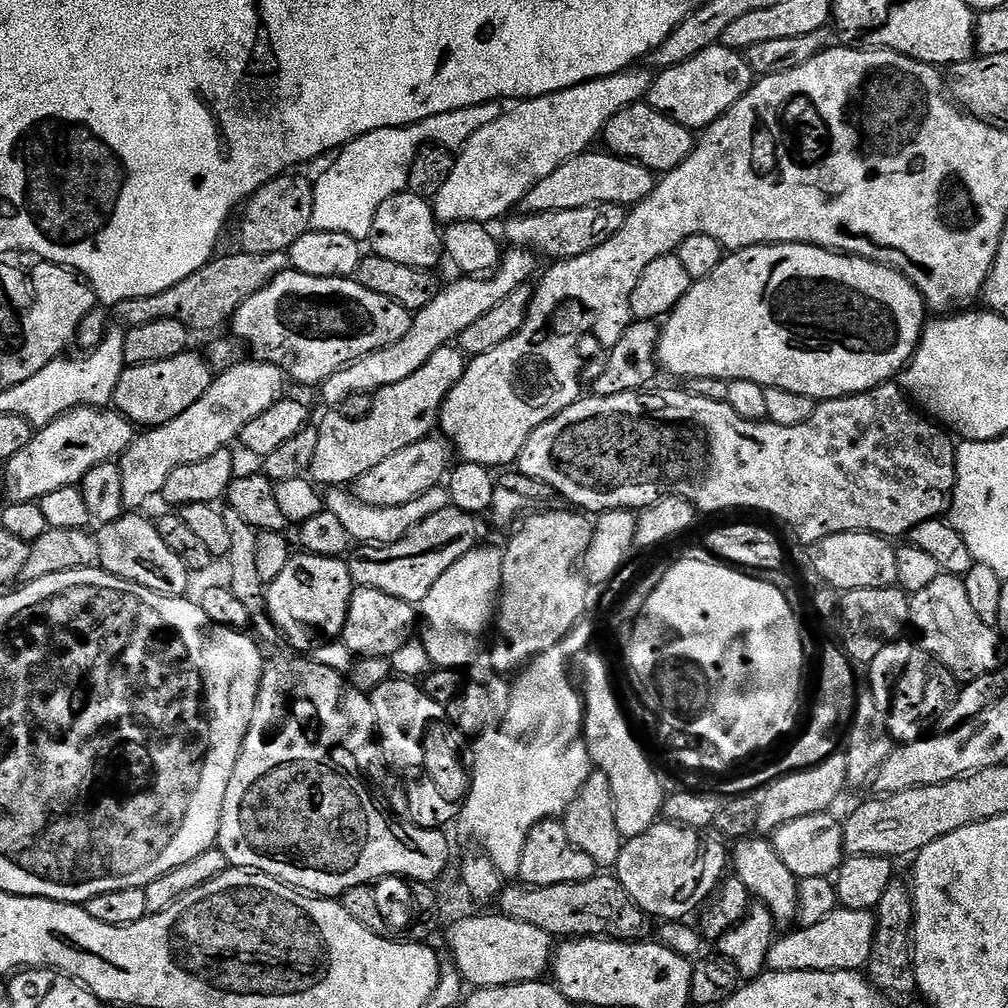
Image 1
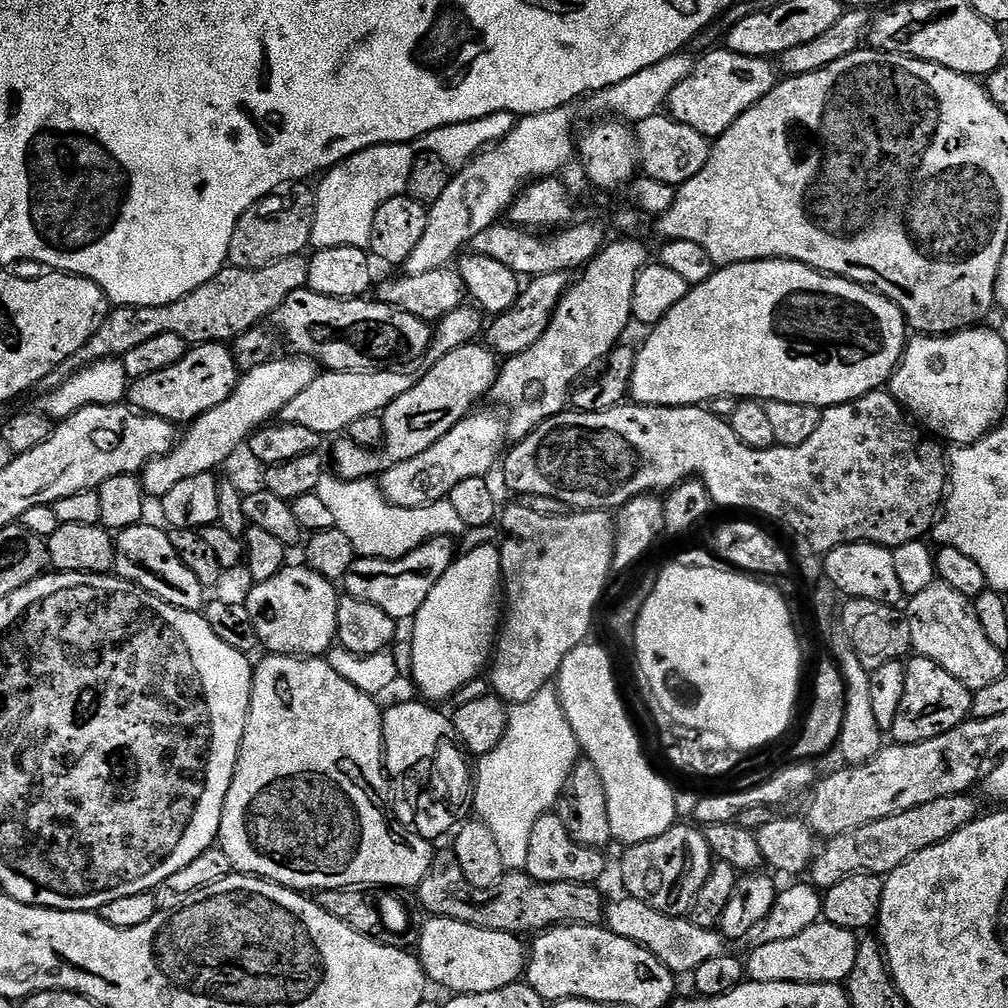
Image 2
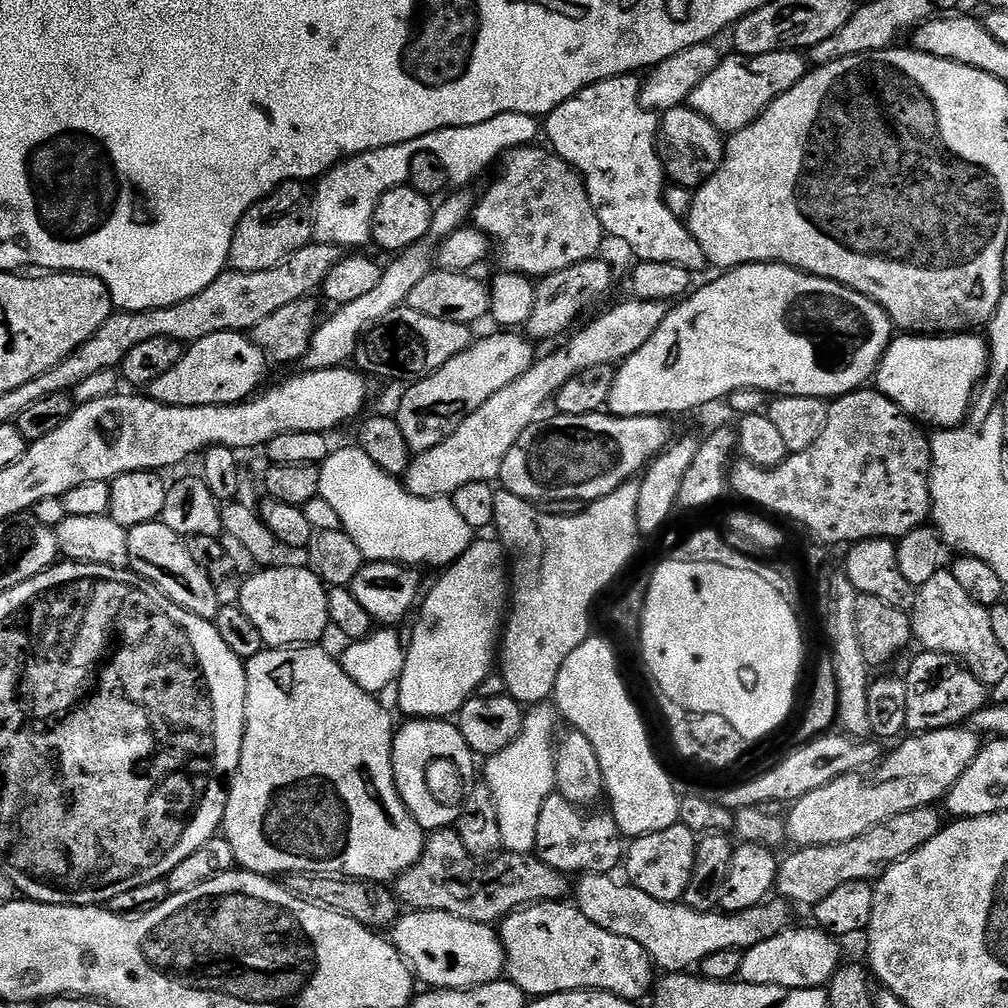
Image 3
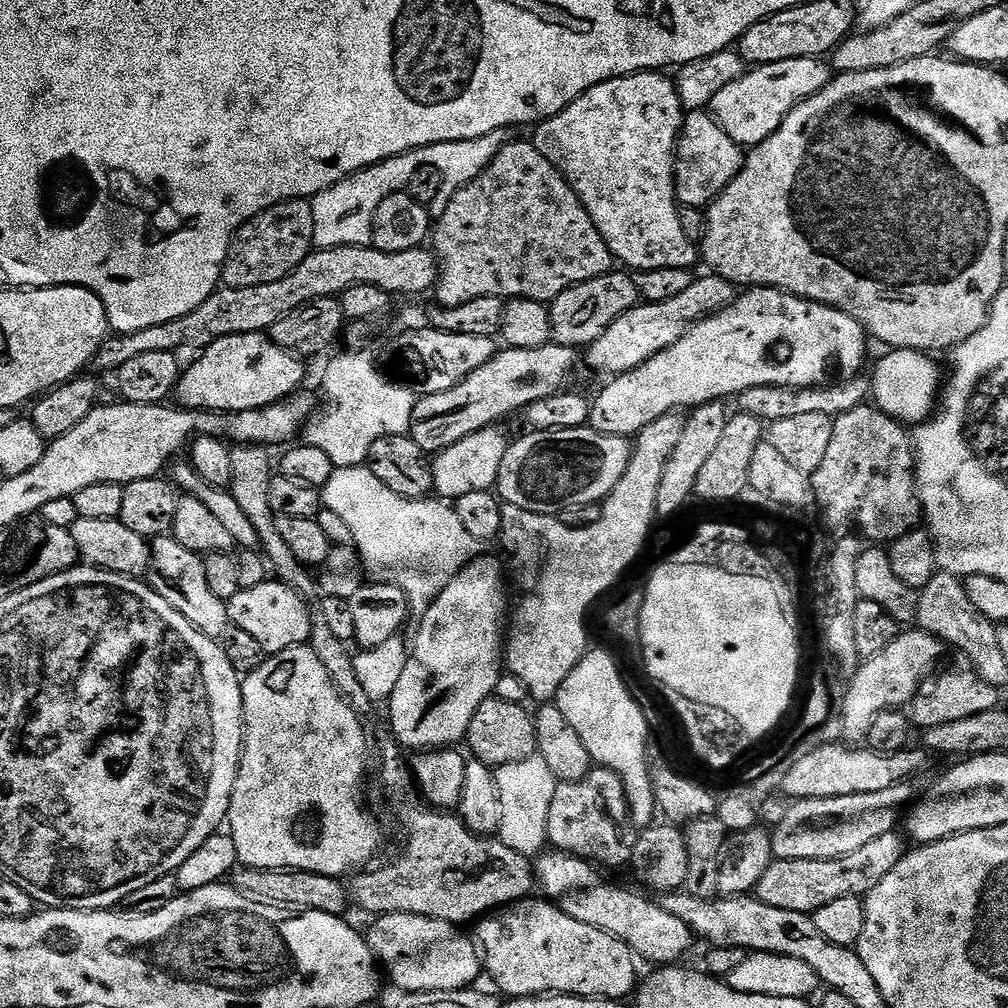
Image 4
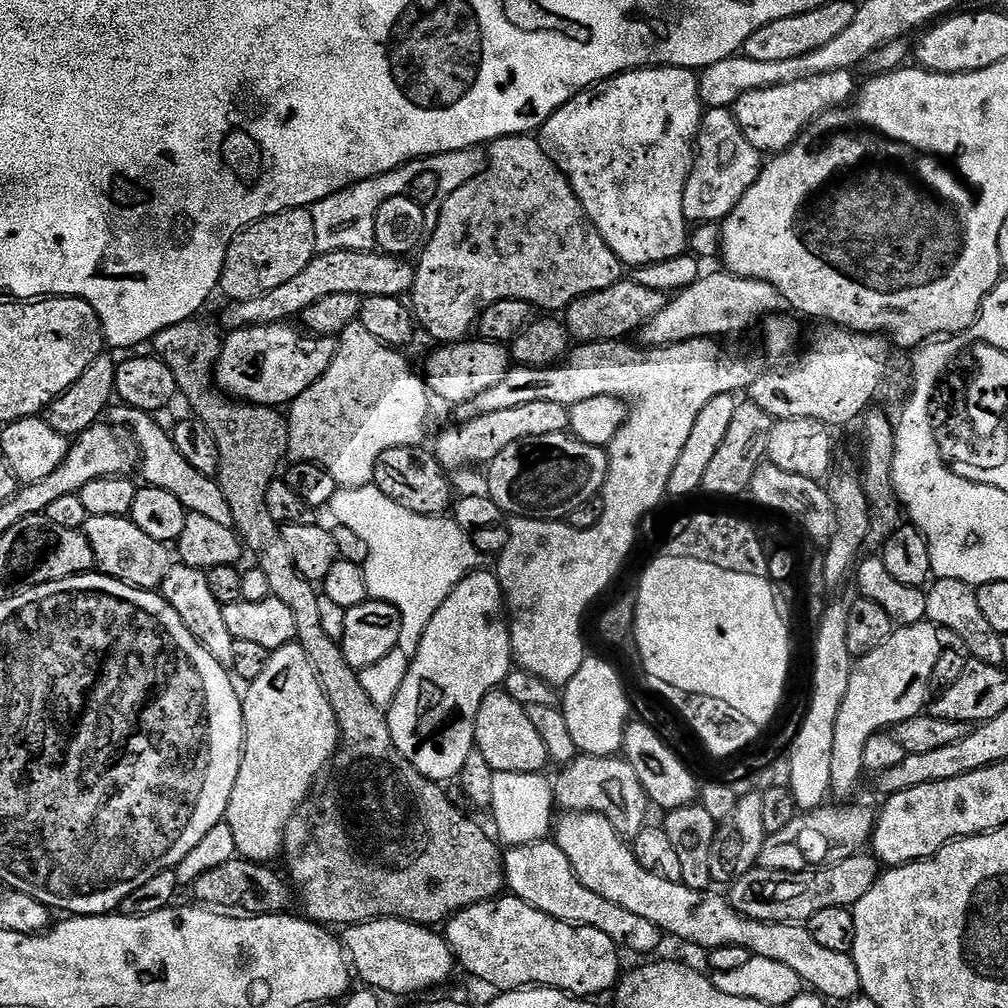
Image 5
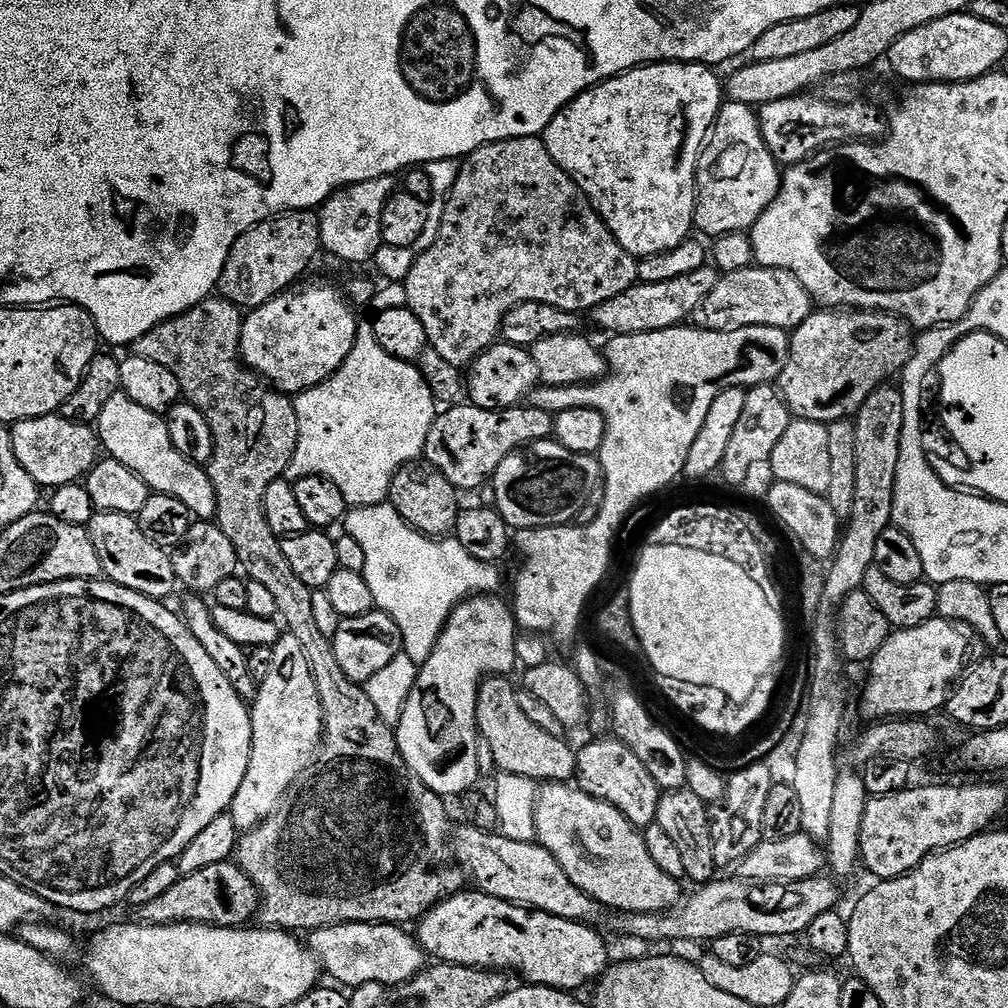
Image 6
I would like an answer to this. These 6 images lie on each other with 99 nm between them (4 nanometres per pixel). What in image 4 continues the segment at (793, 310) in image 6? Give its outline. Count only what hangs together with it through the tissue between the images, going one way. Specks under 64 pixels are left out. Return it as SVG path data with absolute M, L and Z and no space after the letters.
M707 274L701 278L693 279L690 290L678 294L678 298L670 298L666 302L650 304L641 302L632 308L622 318L618 318L593 342L587 345L588 364L596 372L605 372L605 377L615 378L624 372L642 366L654 354L674 346L686 334L692 325L703 320L704 317L728 307L734 299L734 286L729 280L721 276Z

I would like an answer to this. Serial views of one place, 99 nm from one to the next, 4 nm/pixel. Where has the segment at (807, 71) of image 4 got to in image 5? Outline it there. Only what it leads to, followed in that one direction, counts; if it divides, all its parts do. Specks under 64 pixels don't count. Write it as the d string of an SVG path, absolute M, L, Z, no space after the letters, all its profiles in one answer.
M834 70L798 82L786 82L782 86L750 90L750 94L742 94L742 98L738 98L734 105L738 126L760 153L782 153L796 143L796 139L816 117L831 108L847 105L855 97L858 83L852 75L849 70Z

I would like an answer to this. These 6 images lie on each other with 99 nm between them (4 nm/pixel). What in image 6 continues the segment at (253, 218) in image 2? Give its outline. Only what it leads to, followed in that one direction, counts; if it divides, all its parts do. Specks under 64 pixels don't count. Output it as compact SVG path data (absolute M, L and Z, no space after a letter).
M312 210L286 212L254 226L236 239L224 273L220 275L219 291L223 299L232 301L241 309L257 308L291 289L297 283L295 280L311 266L316 252L320 251L319 215Z

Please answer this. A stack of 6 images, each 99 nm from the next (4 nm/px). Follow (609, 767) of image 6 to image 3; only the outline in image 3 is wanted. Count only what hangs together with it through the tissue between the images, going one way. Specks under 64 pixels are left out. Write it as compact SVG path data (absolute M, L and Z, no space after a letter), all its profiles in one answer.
M553 794L542 802L542 814L538 814L538 838L536 839L535 856L546 866L565 874L591 874L593 876L602 876L615 873L615 868L621 867L622 861L626 856L626 840L621 835L618 823L615 822L611 814L604 816L596 812L593 816L587 816L583 807L571 804L566 798L558 794Z

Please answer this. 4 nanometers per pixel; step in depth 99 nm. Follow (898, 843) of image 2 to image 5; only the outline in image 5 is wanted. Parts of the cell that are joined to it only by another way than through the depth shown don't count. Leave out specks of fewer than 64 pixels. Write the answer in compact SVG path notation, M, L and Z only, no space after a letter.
M857 854L845 860L825 863L823 866L808 866L803 870L788 872L770 870L757 866L730 886L732 905L752 920L791 924L807 922L818 910L830 910L830 906L852 908L876 885L882 875L882 865L875 855Z

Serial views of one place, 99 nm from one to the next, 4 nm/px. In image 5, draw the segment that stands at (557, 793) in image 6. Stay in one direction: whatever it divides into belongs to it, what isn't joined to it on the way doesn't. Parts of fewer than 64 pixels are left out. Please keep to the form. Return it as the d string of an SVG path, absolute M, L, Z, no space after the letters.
M569 812L563 813L564 817L557 819L554 824L554 842L566 854L574 874L594 894L602 894L610 902L630 910L630 914L638 914L638 918L646 918L646 922L654 922L661 933L677 936L688 944L697 944L703 950L721 948L722 946L742 946L750 950L753 956L762 958L774 958L776 962L782 962L782 966L790 966L794 974L811 991L819 992L829 1001L841 1000L847 1002L855 996L861 995L860 979L858 978L858 966L854 958L846 952L838 950L826 950L818 942L814 942L814 934L808 932L803 923L775 924L774 922L762 922L743 916L727 895L715 896L715 891L699 892L690 890L686 885L674 880L667 880L658 874L648 872L646 866L638 862L633 845L625 837L617 832L616 828L605 818L603 812Z

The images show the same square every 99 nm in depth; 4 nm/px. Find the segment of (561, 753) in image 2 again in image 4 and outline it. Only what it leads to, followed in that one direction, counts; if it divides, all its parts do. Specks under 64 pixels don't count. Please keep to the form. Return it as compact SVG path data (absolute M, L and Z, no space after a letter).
M533 754L526 760L504 764L495 769L495 777L501 802L498 839L510 846L510 850L529 858L543 853L547 843L546 814L558 783L554 774L550 774L550 766L546 766L546 762L542 762L539 755Z

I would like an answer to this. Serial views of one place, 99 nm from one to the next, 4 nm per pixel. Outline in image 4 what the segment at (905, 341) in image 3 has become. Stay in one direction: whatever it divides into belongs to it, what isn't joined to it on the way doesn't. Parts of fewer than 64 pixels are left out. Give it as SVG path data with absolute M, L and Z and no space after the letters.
M894 348L885 351L885 356L876 364L876 369L870 375L870 396L875 407L886 415L899 420L905 426L919 426L933 415L938 404L938 393L942 388L940 380L940 368L935 364L931 355L923 352L915 352L909 348Z

